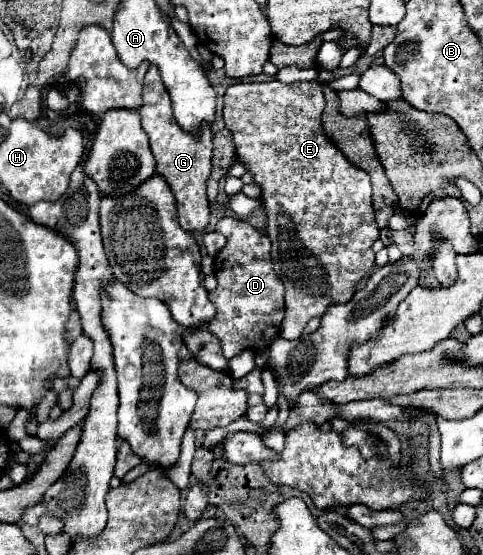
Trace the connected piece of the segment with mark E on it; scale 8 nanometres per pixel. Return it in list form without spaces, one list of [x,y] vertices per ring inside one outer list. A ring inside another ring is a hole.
[[[271,80],[271,82],[239,82],[239,84],[229,86],[227,92],[225,92],[225,96],[223,96],[223,120],[225,120],[225,126],[233,134],[235,152],[249,166],[249,170],[255,174],[255,182],[263,190],[261,202],[265,206],[265,216],[267,216],[267,236],[273,242],[273,250],[271,250],[273,266],[275,266],[277,276],[285,284],[285,306],[287,306],[287,312],[285,312],[283,324],[281,324],[281,338],[287,338],[287,340],[299,338],[303,334],[305,324],[313,316],[321,316],[327,306],[349,302],[349,296],[353,296],[353,292],[355,292],[355,284],[375,264],[375,254],[373,254],[371,246],[379,238],[379,228],[377,228],[375,210],[373,210],[373,204],[371,204],[371,180],[369,180],[369,174],[365,170],[357,168],[355,164],[351,164],[345,158],[345,154],[341,150],[337,150],[337,144],[325,134],[323,124],[321,124],[323,108],[325,108],[325,98],[323,98],[323,90],[321,90],[321,84],[319,82],[293,82],[293,84],[283,84],[279,80]]]

